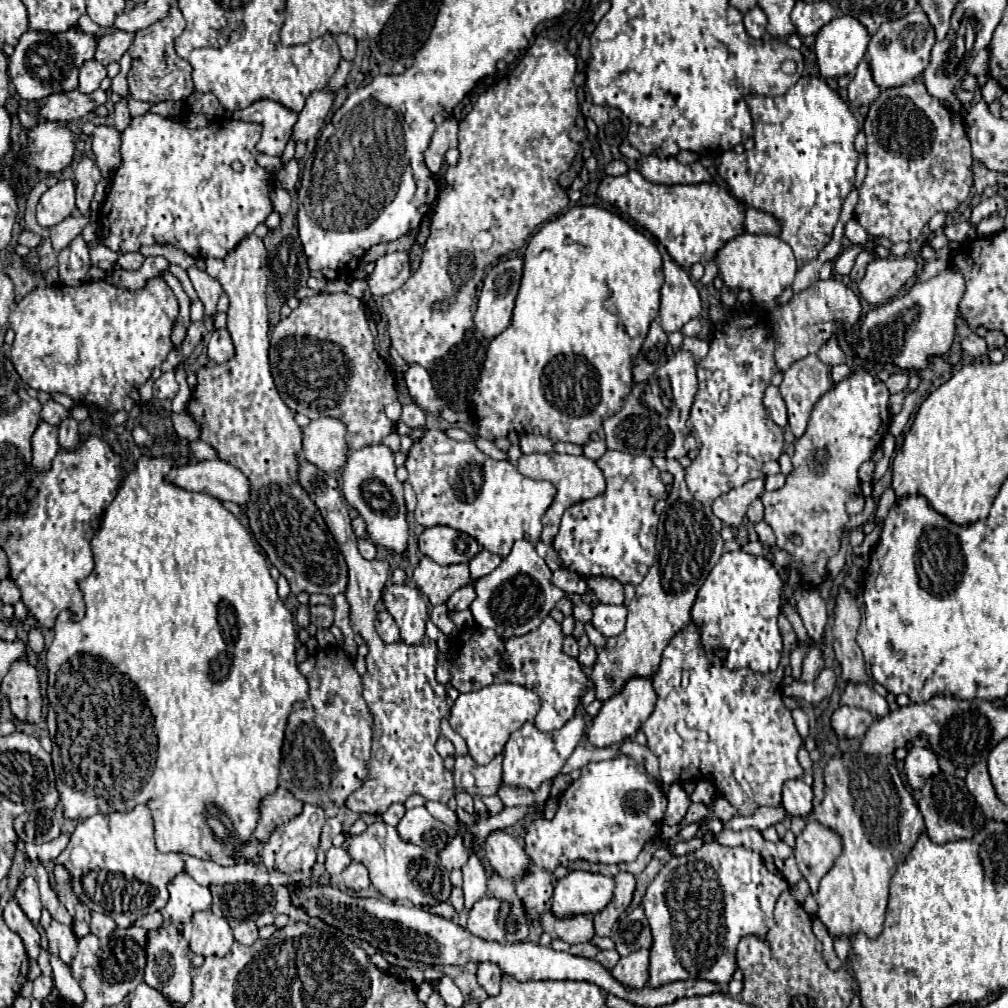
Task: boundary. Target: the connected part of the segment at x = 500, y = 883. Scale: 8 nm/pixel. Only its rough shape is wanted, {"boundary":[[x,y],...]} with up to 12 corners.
{"boundary":[[496,872],[488,878],[488,896],[520,906],[514,884]]}

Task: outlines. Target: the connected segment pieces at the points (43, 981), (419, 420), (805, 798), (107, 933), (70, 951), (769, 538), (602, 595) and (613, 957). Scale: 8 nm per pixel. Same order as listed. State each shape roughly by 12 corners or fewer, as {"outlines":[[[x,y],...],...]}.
{"outlines":[[[38,976],[34,984],[36,1000],[42,1000],[54,986],[52,978]],[[416,404],[402,408],[402,422],[408,428],[424,424],[424,412]],[[786,780],[782,806],[792,816],[808,816],[812,788],[802,780]],[[93,912],[90,931],[108,942],[116,924],[107,913]],[[60,922],[46,930],[50,952],[72,964],[78,940]],[[766,522],[756,524],[754,530],[760,542],[770,550],[778,550],[776,536]],[[588,578],[602,604],[622,604],[624,586],[612,578]],[[600,950],[594,958],[612,970],[620,960],[616,950]]]}

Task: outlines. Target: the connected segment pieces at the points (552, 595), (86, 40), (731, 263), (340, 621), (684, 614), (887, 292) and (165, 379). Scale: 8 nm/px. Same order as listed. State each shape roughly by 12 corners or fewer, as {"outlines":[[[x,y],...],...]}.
{"outlines":[[[528,540],[474,582],[476,624],[502,640],[536,630],[562,598],[592,608],[552,586]],[[28,30],[8,60],[24,100],[78,86],[96,40]],[[748,232],[714,262],[728,288],[766,310],[798,270],[778,236]],[[344,594],[334,598],[338,628],[350,628],[348,602]],[[680,462],[656,564],[592,666],[600,702],[658,672],[722,556],[722,522]],[[874,258],[858,284],[872,306],[884,304],[916,276],[918,262]],[[174,372],[154,380],[156,400],[174,398],[178,382]]]}

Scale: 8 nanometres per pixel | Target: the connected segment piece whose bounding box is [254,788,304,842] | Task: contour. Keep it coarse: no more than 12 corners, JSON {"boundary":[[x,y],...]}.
{"boundary":[[286,788],[266,796],[254,838],[266,842],[284,822],[302,812]]}

